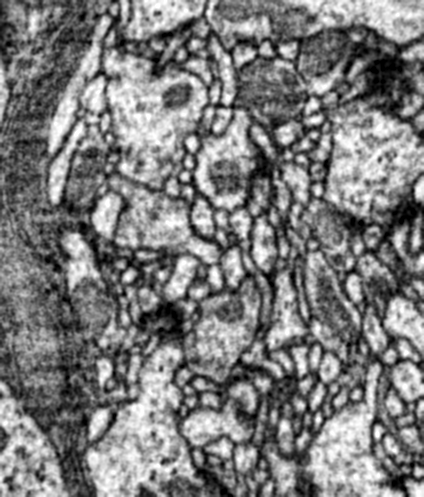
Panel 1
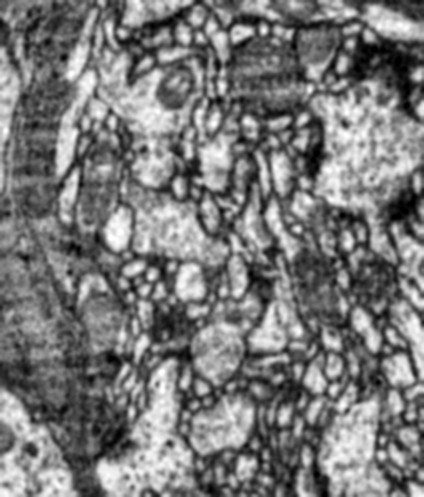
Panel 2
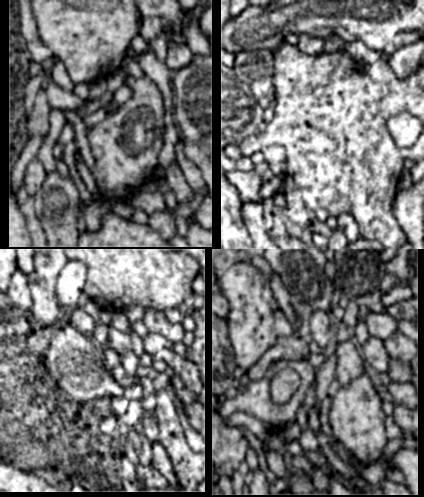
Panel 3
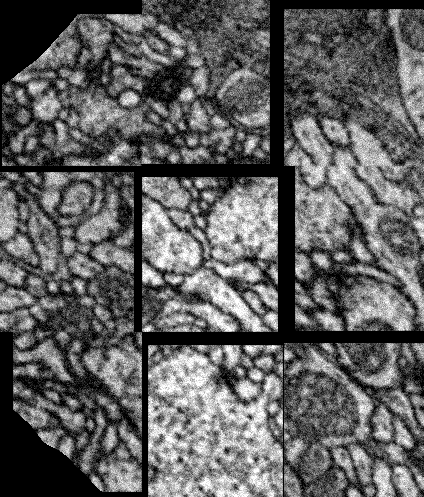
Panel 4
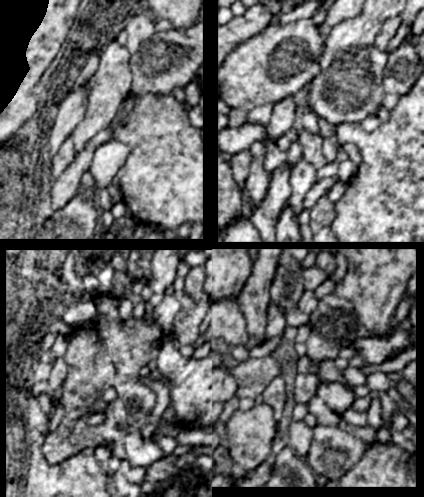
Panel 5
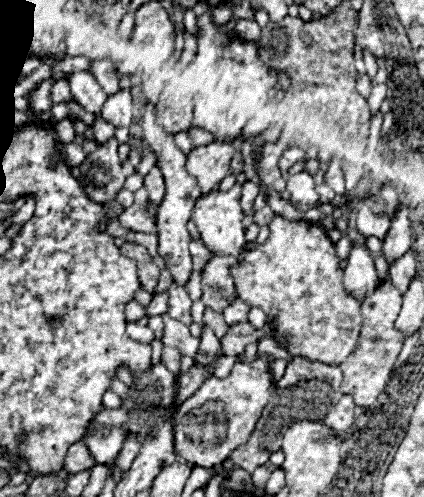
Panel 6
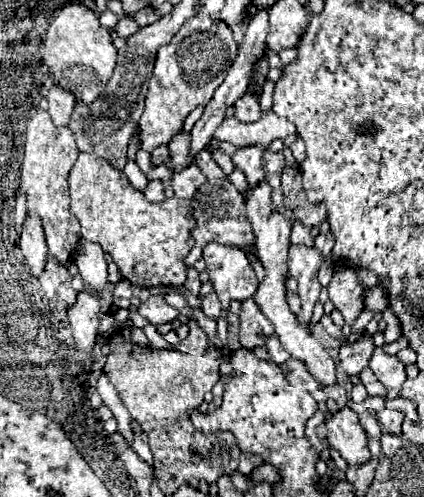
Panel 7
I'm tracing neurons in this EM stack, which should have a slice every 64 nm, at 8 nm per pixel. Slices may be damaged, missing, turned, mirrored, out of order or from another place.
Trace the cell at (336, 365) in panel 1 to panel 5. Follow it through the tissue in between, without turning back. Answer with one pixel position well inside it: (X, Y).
(276, 322)

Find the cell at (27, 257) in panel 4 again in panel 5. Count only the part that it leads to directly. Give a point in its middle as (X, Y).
(274, 396)

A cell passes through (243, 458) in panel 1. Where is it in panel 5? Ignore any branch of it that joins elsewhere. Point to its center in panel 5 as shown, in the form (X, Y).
(141, 453)

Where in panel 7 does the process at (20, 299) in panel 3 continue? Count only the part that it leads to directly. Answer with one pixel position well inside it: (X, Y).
(56, 274)

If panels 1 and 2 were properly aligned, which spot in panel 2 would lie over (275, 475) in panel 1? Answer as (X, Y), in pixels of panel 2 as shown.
(278, 477)

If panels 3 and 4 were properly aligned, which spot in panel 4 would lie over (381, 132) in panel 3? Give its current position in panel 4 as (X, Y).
(159, 457)

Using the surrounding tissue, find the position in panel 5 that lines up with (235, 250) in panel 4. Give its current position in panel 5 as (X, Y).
(225, 195)

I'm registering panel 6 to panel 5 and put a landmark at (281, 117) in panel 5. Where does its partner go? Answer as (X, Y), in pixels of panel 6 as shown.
(208, 358)

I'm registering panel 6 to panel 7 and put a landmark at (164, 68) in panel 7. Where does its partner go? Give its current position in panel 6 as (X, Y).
(239, 430)

